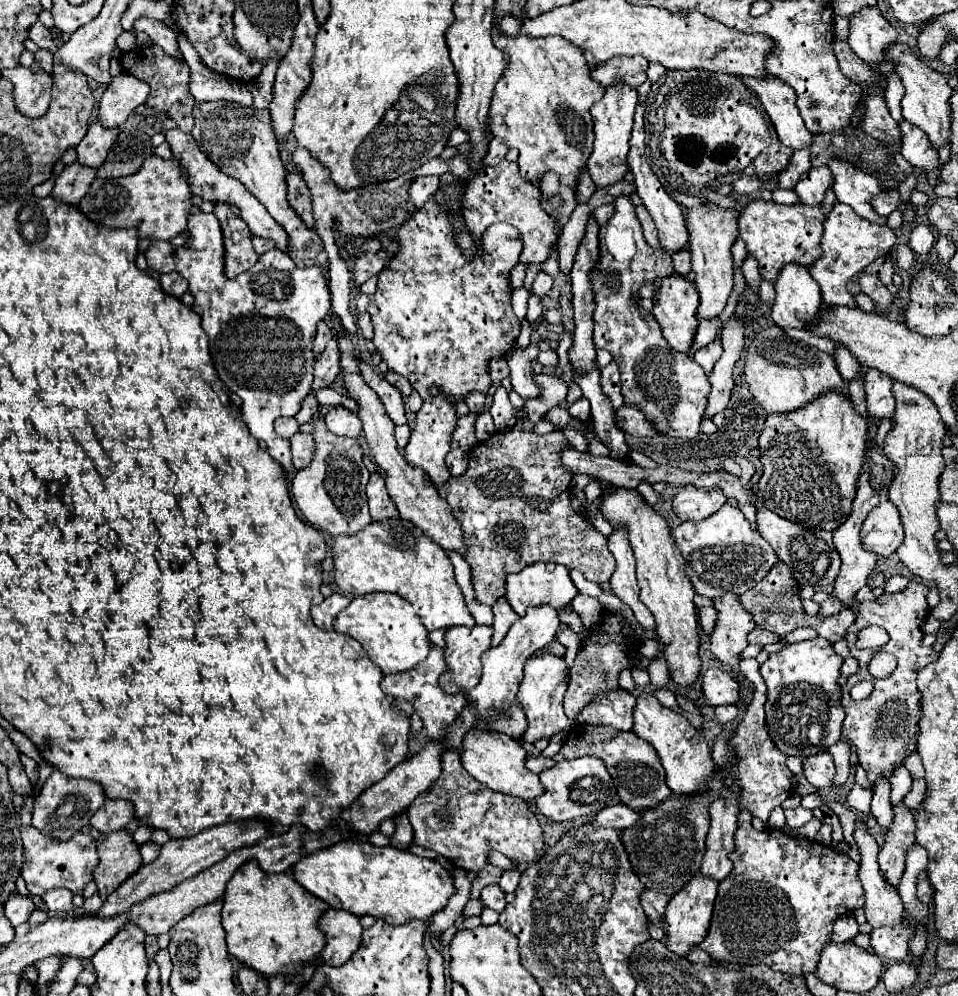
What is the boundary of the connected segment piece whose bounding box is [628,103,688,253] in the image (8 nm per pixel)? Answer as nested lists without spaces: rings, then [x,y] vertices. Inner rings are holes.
[[[640,103],[636,107],[636,115],[634,115],[634,129],[632,129],[632,137],[630,137],[630,153],[628,153],[628,165],[630,165],[630,171],[634,175],[634,183],[636,183],[636,193],[640,195],[644,207],[650,211],[654,223],[656,223],[656,229],[658,229],[658,237],[660,237],[660,243],[664,245],[664,251],[668,253],[674,253],[678,249],[684,249],[688,245],[688,229],[686,229],[686,223],[684,223],[684,217],[682,217],[682,211],[680,211],[680,205],[664,191],[662,183],[658,181],[658,177],[654,175],[652,167],[648,165],[646,161],[646,145],[644,145],[644,111],[646,111],[646,103]]]

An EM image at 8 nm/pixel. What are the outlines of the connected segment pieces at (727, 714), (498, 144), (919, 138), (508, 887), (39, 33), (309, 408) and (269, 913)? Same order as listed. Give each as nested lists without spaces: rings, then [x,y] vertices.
[[[722,705],[722,707],[716,707],[714,713],[716,713],[716,719],[720,725],[730,725],[736,719],[738,709],[736,709],[736,705]]]
[[[492,139],[492,141],[488,143],[488,151],[486,151],[484,159],[482,159],[482,167],[486,169],[486,167],[498,165],[498,163],[504,159],[506,151],[508,151],[508,147],[506,147],[500,139]]]
[[[900,121],[900,131],[902,131],[902,157],[914,165],[924,169],[926,173],[934,171],[940,165],[938,151],[932,151],[932,143],[928,143],[928,137],[924,131],[920,131],[916,125],[908,121]]]
[[[510,869],[510,871],[504,871],[504,875],[500,877],[500,887],[504,893],[514,893],[516,887],[518,887],[518,881],[520,881],[520,871],[518,869]]]
[[[38,21],[36,25],[32,25],[30,27],[30,31],[28,31],[28,37],[38,45],[38,47],[44,47],[44,49],[48,49],[48,51],[56,51],[56,45],[52,43],[52,35],[50,35],[50,31]]]
[[[310,391],[310,395],[304,397],[304,403],[300,403],[300,411],[294,415],[294,419],[298,421],[298,425],[308,423],[318,409],[320,409],[320,405],[318,405],[318,401],[316,401],[316,393]]]
[[[244,863],[244,867],[236,869],[236,875],[226,885],[224,893],[224,909],[222,909],[222,925],[226,929],[226,943],[230,955],[234,955],[244,965],[260,971],[266,977],[272,977],[276,973],[296,973],[298,967],[304,961],[312,961],[320,949],[324,947],[324,937],[320,931],[316,931],[318,917],[328,909],[328,905],[322,899],[316,899],[316,895],[304,891],[300,883],[292,879],[288,873],[276,873],[268,875],[260,871],[258,863]]]

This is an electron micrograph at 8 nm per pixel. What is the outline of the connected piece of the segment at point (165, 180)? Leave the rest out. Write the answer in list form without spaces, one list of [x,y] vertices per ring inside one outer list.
[[[152,155],[144,161],[138,173],[118,179],[94,179],[88,193],[80,201],[80,209],[98,225],[106,227],[136,227],[140,237],[174,239],[186,231],[192,207],[192,187],[188,175],[180,171],[176,159],[162,159]]]

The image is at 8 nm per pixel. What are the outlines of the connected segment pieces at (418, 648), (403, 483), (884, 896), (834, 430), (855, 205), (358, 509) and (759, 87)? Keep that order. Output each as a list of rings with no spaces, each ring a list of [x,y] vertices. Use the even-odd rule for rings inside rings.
[[[372,593],[354,597],[350,605],[338,613],[334,629],[360,641],[368,657],[382,669],[384,675],[414,669],[418,663],[426,659],[430,649],[428,631],[420,623],[412,605],[408,605],[404,597],[392,593]]]
[[[344,329],[340,331],[340,353],[342,353],[342,375],[344,375],[344,387],[348,389],[348,395],[360,405],[358,417],[364,425],[364,435],[366,441],[370,445],[370,453],[374,457],[374,463],[384,471],[386,475],[386,487],[390,497],[394,499],[398,513],[402,519],[408,519],[412,523],[416,523],[420,529],[424,529],[424,533],[436,541],[442,549],[454,549],[458,553],[464,553],[464,539],[462,539],[462,529],[458,525],[458,521],[452,517],[452,511],[446,503],[446,499],[442,499],[436,491],[436,487],[426,479],[424,471],[420,471],[418,467],[412,467],[410,463],[406,463],[406,459],[400,455],[396,441],[394,441],[394,423],[392,419],[388,419],[384,405],[380,403],[378,395],[364,383],[364,379],[358,373],[358,357],[354,355],[354,345],[352,341],[346,337]]]
[[[854,829],[854,843],[860,851],[860,869],[858,877],[866,895],[866,921],[872,927],[894,925],[904,917],[904,905],[896,887],[892,887],[878,867],[878,843],[866,829]]]
[[[832,391],[832,395],[820,395],[816,403],[808,403],[808,407],[800,407],[800,411],[788,411],[788,415],[768,415],[760,433],[760,461],[764,471],[758,489],[764,505],[794,523],[834,531],[850,515],[850,505],[856,495],[856,479],[862,471],[868,441],[868,419],[854,409],[850,397],[844,399],[844,395],[836,395],[836,391]]]
[[[830,159],[828,167],[834,175],[834,193],[840,203],[850,205],[860,217],[876,225],[886,225],[886,219],[876,215],[870,199],[886,191],[876,175],[866,175],[852,163],[842,159]]]
[[[314,417],[310,423],[312,423],[312,437],[314,437],[316,447],[314,447],[314,457],[310,465],[296,471],[292,479],[292,493],[294,493],[296,505],[302,511],[304,519],[316,529],[330,535],[352,535],[372,521],[368,513],[368,503],[366,503],[366,483],[370,477],[370,471],[362,463],[362,447],[354,445],[356,441],[350,437],[336,437],[334,433],[330,433],[324,425],[324,419],[320,417]]]
[[[772,75],[764,79],[742,77],[742,83],[760,99],[764,111],[774,123],[778,139],[786,147],[790,149],[810,147],[812,135],[804,127],[804,119],[800,117],[800,111],[796,107],[796,99],[794,99],[796,95],[792,93],[792,87],[788,87],[784,81]]]

